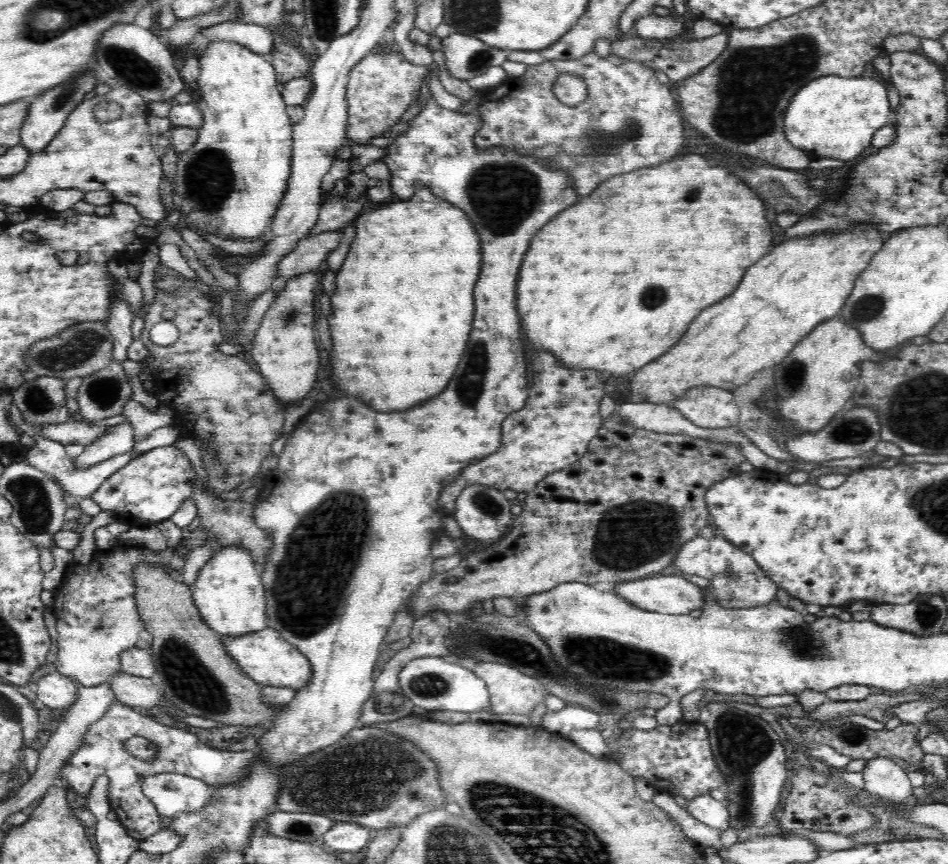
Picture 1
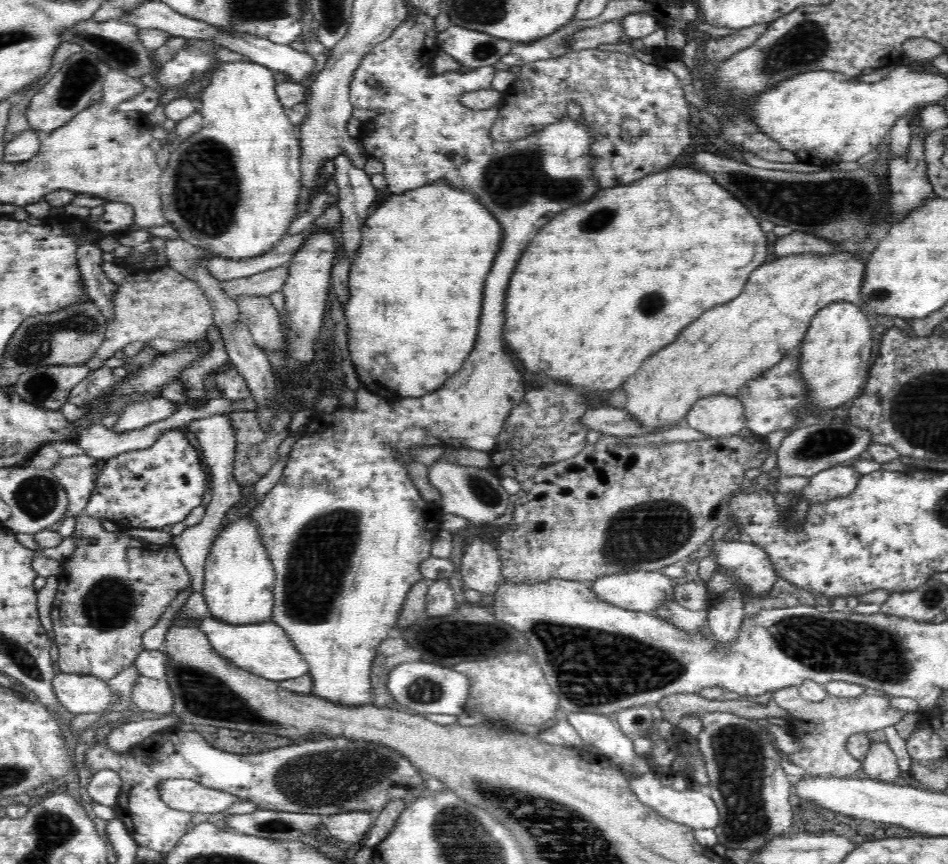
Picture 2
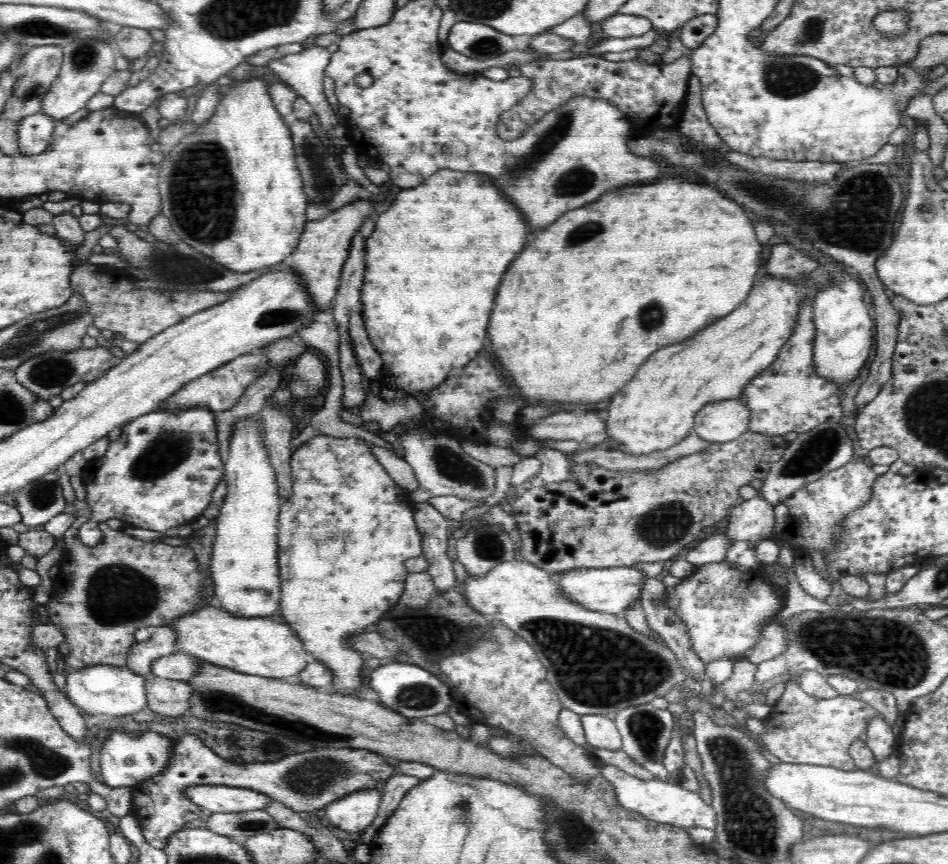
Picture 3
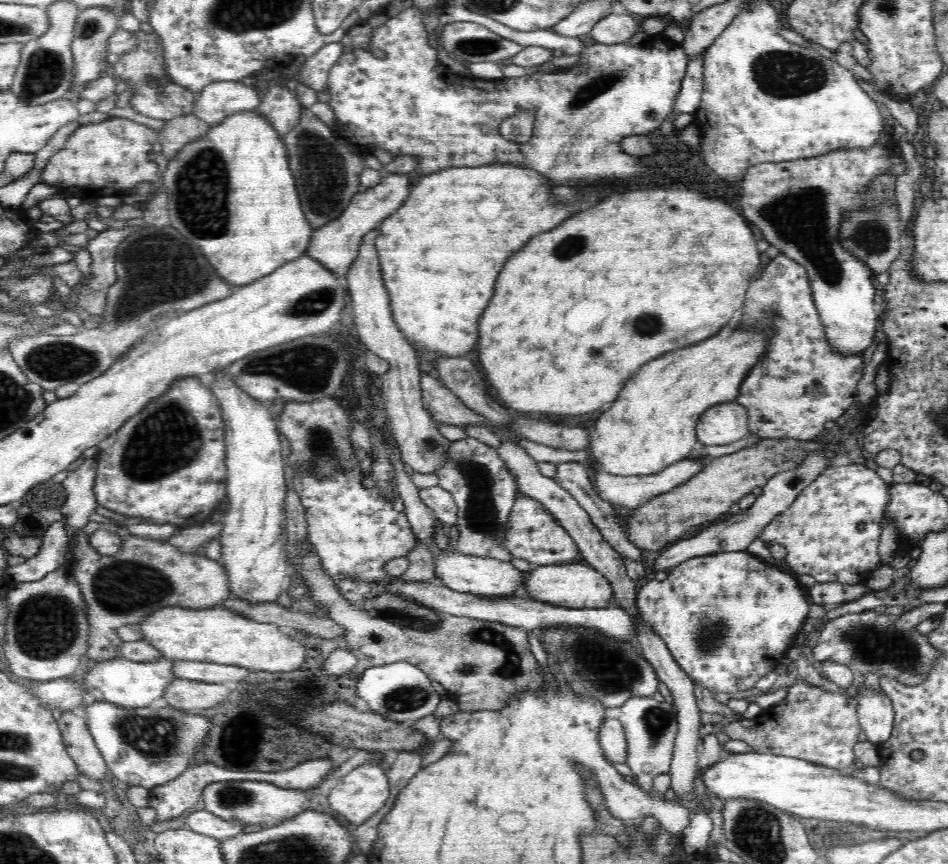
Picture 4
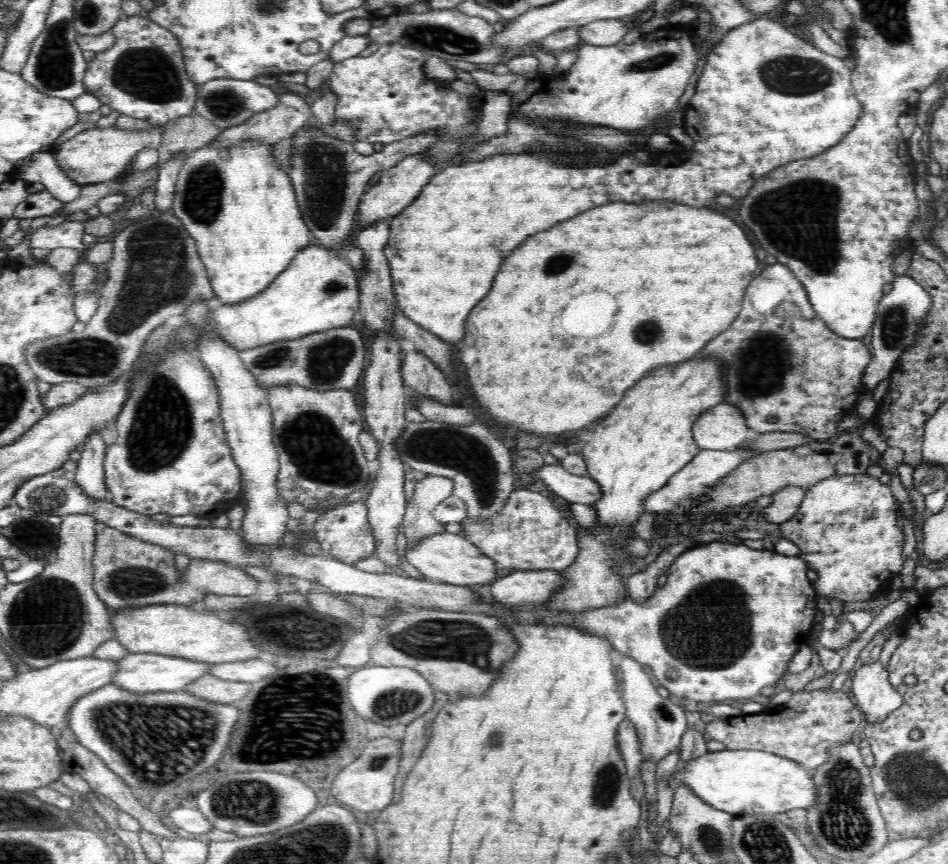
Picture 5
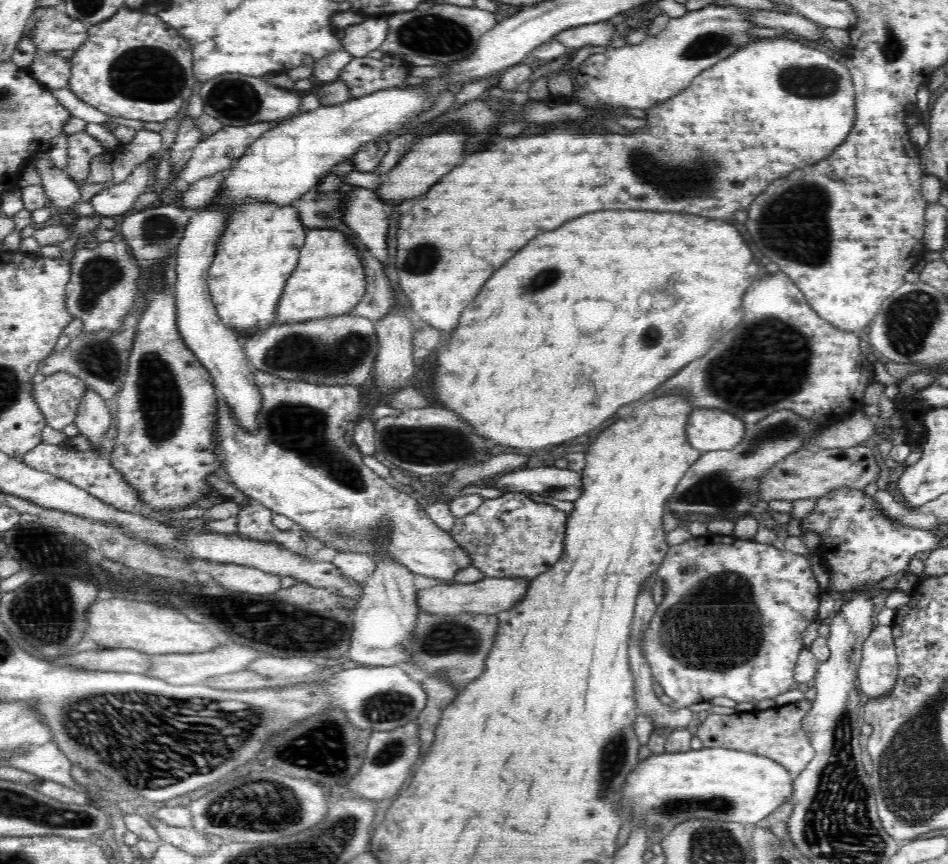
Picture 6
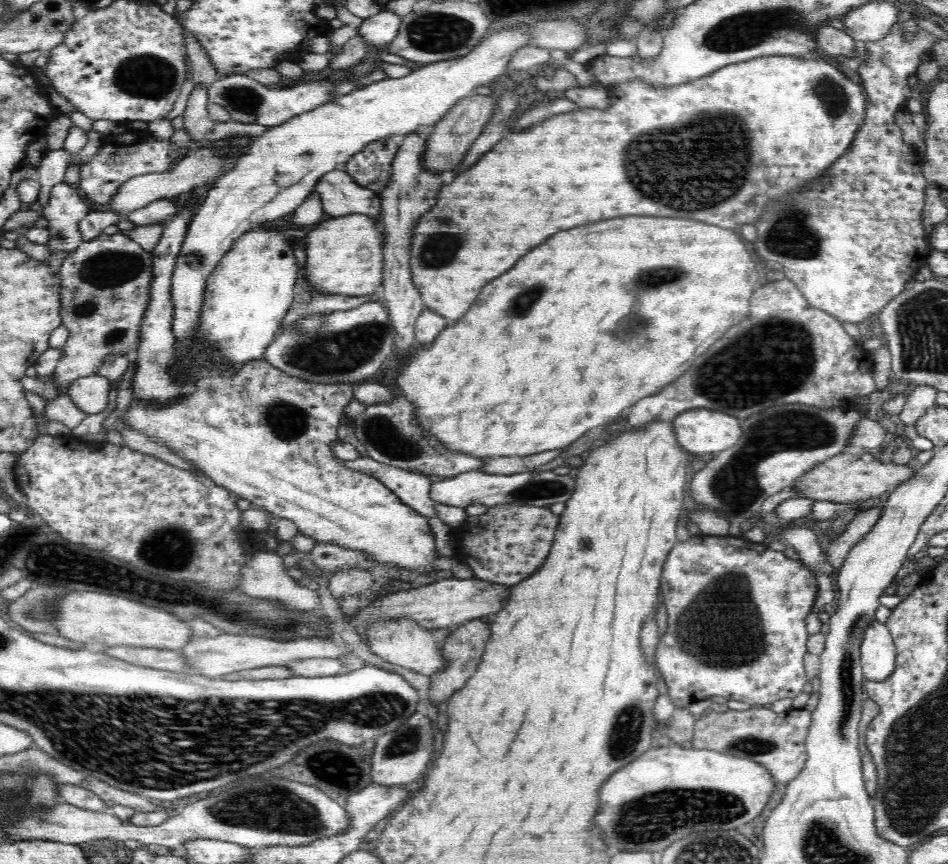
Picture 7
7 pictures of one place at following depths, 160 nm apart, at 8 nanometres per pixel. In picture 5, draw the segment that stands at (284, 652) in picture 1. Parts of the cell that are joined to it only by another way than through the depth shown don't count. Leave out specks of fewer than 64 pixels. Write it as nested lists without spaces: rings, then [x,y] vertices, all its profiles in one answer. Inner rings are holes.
[[[148,605],[131,609],[112,611],[111,626],[113,626],[114,639],[127,648],[129,653],[156,653],[171,657],[186,658],[193,662],[218,665],[221,663],[234,663],[238,660],[256,658],[258,650],[252,638],[246,636],[244,628],[234,622],[224,622],[214,614],[200,614],[194,612],[188,605]]]

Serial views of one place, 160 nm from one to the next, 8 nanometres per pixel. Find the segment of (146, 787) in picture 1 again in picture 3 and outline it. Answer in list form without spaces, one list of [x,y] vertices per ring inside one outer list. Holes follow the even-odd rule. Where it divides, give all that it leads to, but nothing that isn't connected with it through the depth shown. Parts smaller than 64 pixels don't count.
[[[198,785],[185,788],[184,795],[194,804],[213,813],[266,810],[272,797],[250,789],[226,785]]]

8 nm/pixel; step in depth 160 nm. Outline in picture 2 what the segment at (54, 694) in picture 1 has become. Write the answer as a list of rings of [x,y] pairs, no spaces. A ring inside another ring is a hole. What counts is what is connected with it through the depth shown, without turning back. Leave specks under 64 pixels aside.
[[[58,671],[52,678],[52,687],[63,708],[74,715],[106,712],[118,696],[110,689],[108,681],[92,675]]]

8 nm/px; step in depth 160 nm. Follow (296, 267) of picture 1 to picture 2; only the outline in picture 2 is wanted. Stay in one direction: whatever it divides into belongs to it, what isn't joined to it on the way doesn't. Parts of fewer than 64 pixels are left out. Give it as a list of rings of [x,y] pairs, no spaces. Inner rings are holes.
[[[289,263],[266,270],[260,274],[252,274],[246,278],[236,278],[221,281],[225,292],[232,300],[238,300],[240,296],[269,296],[272,292],[278,292],[286,282],[289,273]]]

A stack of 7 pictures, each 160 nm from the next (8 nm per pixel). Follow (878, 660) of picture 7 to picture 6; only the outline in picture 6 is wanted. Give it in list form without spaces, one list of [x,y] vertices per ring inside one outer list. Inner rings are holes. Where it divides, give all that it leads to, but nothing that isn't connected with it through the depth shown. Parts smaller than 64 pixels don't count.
[[[877,625],[863,644],[863,658],[857,684],[868,698],[885,697],[895,685],[899,672],[891,625]]]

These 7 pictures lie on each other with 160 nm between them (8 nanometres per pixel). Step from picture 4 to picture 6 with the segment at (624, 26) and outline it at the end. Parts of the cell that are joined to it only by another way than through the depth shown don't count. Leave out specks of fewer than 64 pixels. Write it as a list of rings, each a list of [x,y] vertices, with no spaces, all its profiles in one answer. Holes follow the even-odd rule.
[[[606,21],[590,25],[574,26],[561,33],[555,34],[553,40],[562,43],[568,48],[580,48],[587,45],[606,46],[614,38],[614,28]]]

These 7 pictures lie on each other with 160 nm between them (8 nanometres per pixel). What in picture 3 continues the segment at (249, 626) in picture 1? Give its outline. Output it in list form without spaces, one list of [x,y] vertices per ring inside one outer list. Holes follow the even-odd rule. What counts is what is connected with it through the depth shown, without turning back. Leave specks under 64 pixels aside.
[[[252,415],[236,422],[230,437],[230,452],[223,462],[227,495],[223,504],[215,510],[216,536],[213,542],[211,562],[208,566],[213,582],[213,595],[218,597],[224,610],[237,617],[275,617],[279,613],[281,580],[278,568],[278,530],[281,496],[278,494],[276,469],[272,467],[269,449],[264,442],[263,423]]]

